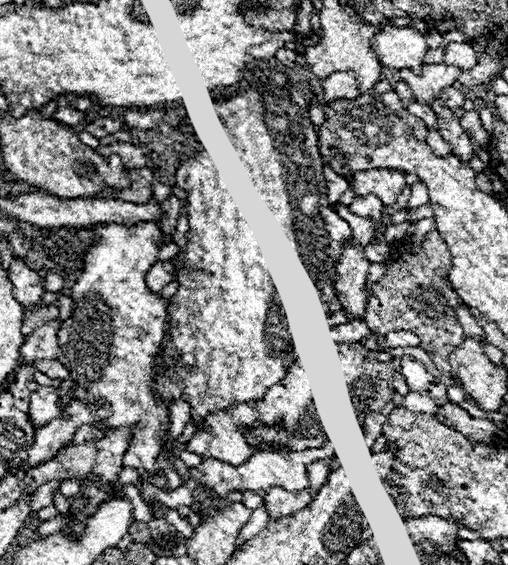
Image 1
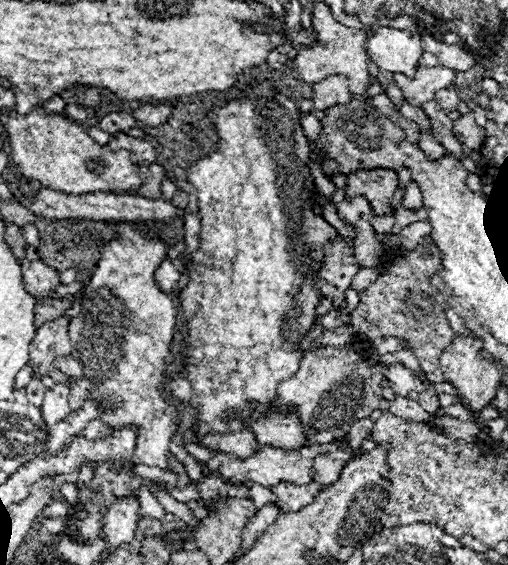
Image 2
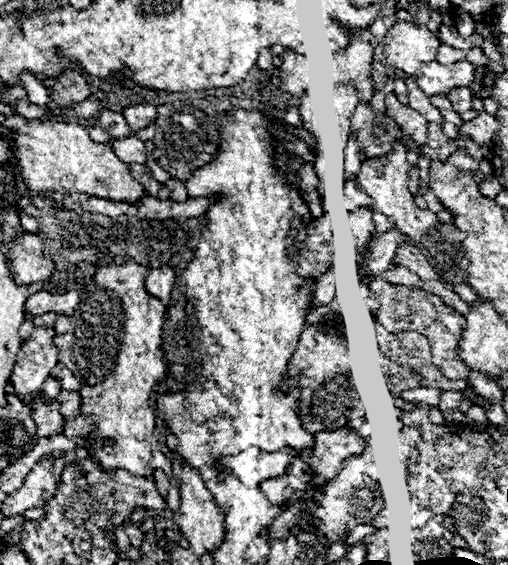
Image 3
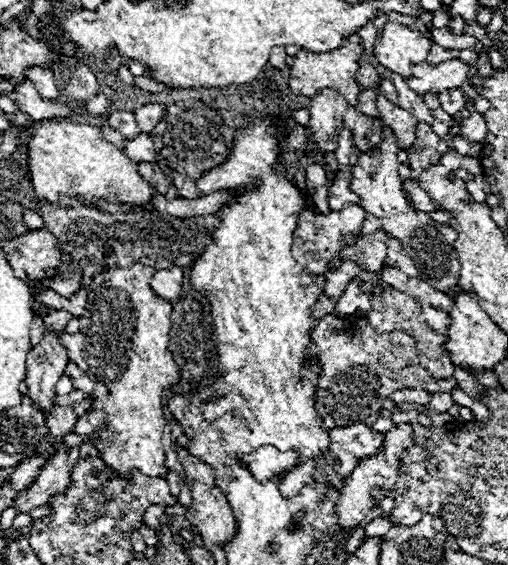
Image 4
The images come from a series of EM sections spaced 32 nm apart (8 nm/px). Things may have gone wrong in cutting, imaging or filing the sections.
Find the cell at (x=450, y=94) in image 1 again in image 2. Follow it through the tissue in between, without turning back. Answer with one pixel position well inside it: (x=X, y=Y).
(x=449, y=99)

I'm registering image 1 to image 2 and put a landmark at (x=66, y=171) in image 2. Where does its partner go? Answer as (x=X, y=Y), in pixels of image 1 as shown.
(x=56, y=175)

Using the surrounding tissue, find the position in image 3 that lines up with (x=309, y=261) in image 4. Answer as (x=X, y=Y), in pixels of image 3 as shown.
(x=301, y=262)

